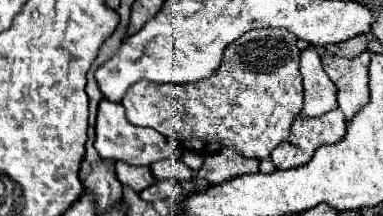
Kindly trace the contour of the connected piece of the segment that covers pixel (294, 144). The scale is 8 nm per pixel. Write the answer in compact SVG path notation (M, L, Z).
M338 108L318 118L304 118L302 114L296 114L290 126L290 136L274 148L270 158L276 170L284 170L286 166L302 166L322 144L342 140L344 132L346 120Z

